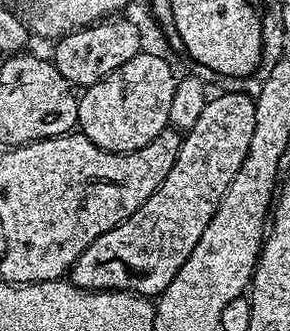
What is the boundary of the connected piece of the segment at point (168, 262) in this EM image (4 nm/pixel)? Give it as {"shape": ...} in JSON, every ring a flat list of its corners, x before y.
{"shape":[[222,92,219,96,211,95,207,99,196,126,189,128,183,135,180,154,176,154,176,162,168,178,164,178,158,189,124,222,100,234,100,238,96,238,96,242,92,242,92,246,88,246,80,258,76,258,68,273,68,279,74,287,89,292,132,292,147,298,161,296,168,282,176,278,180,266,188,262,192,250,196,250,200,234,204,234,212,214,218,209,220,198,224,198,232,178,236,178,236,170,240,170,244,154,248,154,252,130,256,127,254,101,255,97,246,92]]}

